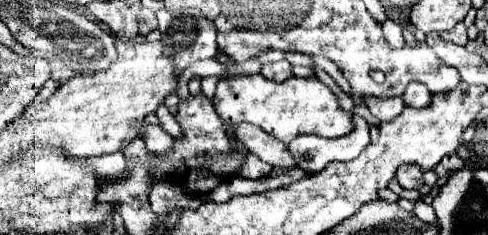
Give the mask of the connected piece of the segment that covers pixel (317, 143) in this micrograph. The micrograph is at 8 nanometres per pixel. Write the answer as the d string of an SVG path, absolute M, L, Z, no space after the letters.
M360 115L352 117L354 129L340 139L322 139L316 135L296 137L288 149L296 159L296 165L304 171L318 173L332 161L348 161L358 157L370 143L370 125Z

